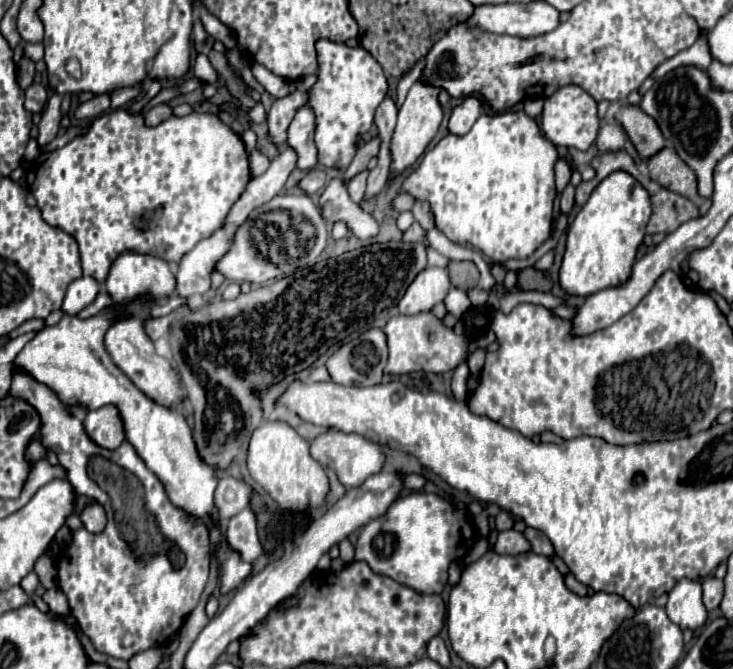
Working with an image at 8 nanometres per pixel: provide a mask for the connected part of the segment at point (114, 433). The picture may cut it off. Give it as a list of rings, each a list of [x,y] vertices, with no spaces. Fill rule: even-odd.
[[[113,404],[87,412],[85,430],[95,444],[107,450],[115,450],[125,440],[123,418],[119,414],[119,408]]]

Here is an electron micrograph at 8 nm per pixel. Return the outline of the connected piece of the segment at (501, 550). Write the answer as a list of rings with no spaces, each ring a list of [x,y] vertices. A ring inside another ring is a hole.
[[[517,530],[499,532],[497,542],[495,542],[497,554],[521,554],[521,552],[529,552],[529,550],[531,550],[531,546],[529,546],[527,538],[523,538],[521,532],[517,532]]]

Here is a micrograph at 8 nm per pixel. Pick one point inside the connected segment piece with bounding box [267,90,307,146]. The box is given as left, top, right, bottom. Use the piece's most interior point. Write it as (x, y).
(282, 110)

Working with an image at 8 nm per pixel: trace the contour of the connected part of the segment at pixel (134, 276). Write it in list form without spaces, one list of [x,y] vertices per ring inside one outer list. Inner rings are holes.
[[[133,250],[121,252],[115,262],[111,264],[109,276],[105,280],[105,288],[113,302],[129,302],[135,296],[145,296],[149,300],[161,300],[165,296],[171,296],[175,290],[175,276],[163,258],[151,256],[151,254],[137,254]]]

